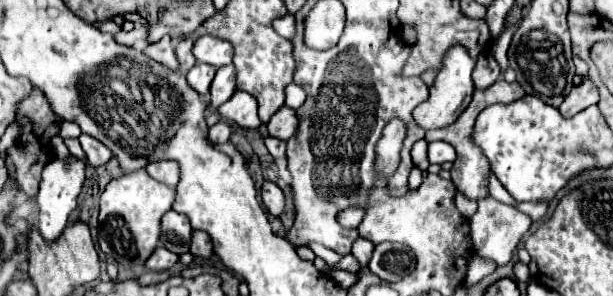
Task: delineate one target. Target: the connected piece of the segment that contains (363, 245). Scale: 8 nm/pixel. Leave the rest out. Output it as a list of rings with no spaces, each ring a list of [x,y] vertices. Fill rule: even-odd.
[[[358,238],[354,242],[354,246],[352,246],[351,254],[354,254],[354,258],[366,268],[366,264],[368,264],[368,260],[372,256],[372,250],[374,250],[372,242],[368,242],[366,238]]]

